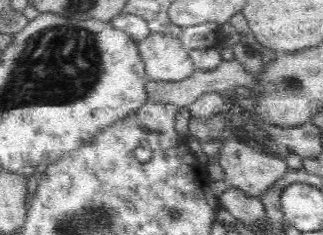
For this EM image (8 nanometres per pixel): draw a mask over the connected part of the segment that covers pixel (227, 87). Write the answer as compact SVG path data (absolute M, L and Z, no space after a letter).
M225 61L220 64L216 70L210 71L195 71L189 78L177 82L165 82L165 81L150 81L145 86L146 94L148 94L148 101L154 103L164 103L174 105L176 107L187 108L190 104L193 104L201 98L203 94L208 94L208 92L228 92L234 91L234 88L254 88L254 86L259 84L259 80L255 78L255 75L248 74L243 68L243 66L235 61Z

